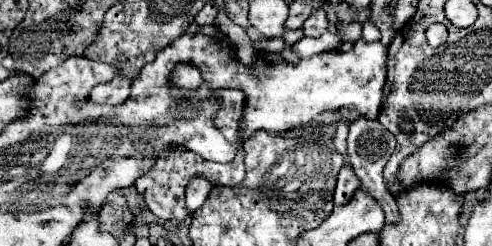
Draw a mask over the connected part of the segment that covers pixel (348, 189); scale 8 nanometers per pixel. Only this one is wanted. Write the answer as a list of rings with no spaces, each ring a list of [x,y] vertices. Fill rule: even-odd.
[[[344,165],[338,173],[338,183],[336,183],[336,191],[334,191],[334,205],[348,203],[352,193],[356,191],[356,187],[360,187],[356,173],[352,173],[352,169]]]

